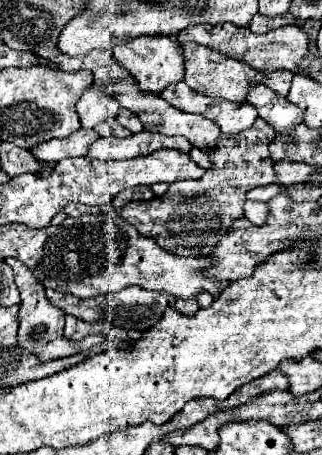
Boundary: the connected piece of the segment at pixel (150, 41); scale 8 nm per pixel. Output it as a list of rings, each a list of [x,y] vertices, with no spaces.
[[[152,36],[130,40],[130,44],[122,44],[122,48],[114,48],[114,57],[122,68],[130,72],[130,76],[138,82],[140,92],[162,94],[164,88],[184,80],[182,68],[182,52],[178,52],[178,42],[174,36]]]

